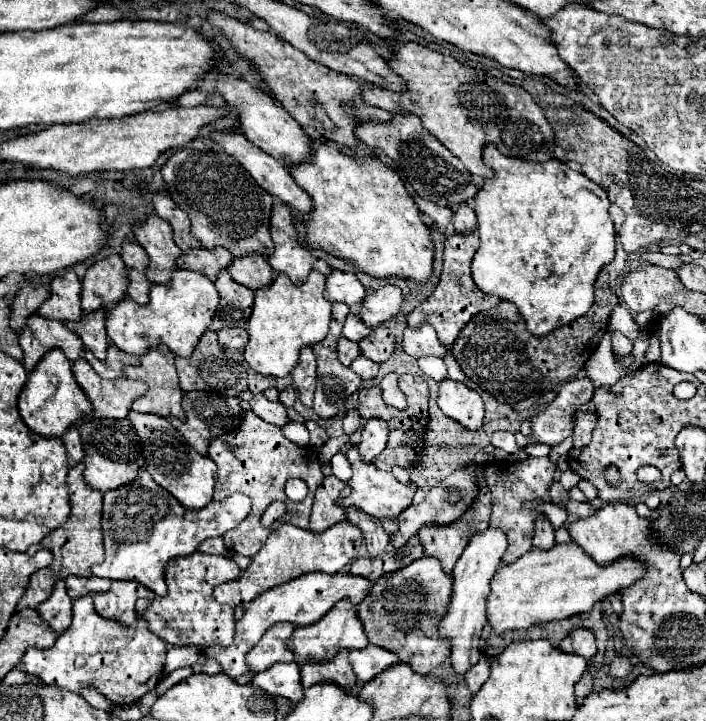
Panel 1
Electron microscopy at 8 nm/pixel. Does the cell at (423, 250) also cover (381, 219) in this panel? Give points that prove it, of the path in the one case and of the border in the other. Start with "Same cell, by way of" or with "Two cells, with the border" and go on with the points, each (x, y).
Same cell, by way of (417, 243)

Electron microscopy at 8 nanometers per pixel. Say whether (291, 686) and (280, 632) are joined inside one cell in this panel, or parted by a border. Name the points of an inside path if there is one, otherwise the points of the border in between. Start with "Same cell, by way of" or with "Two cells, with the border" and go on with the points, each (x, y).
Two cells, with the border (254, 674), (262, 674), (262, 672), (270, 670), (270, 668), (272, 666), (275, 666), (277, 663), (288, 663), (293, 661)

